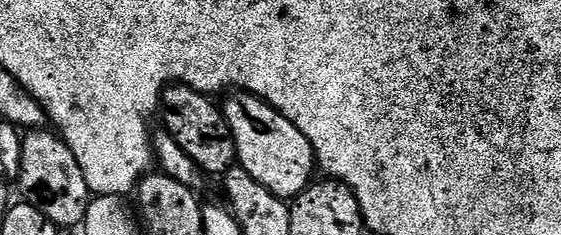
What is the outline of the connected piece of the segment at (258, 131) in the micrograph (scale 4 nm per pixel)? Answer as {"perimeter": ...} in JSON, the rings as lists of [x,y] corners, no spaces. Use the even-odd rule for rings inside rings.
{"perimeter":[[[231,92],[226,95],[227,103],[222,103],[221,109],[229,128],[233,132],[233,140],[237,144],[237,162],[257,184],[261,184],[269,192],[284,200],[294,200],[307,189],[313,181],[315,166],[317,170],[317,155],[311,147],[311,141],[305,137],[296,126],[285,117],[280,110],[275,110],[256,94],[248,92]]]}

